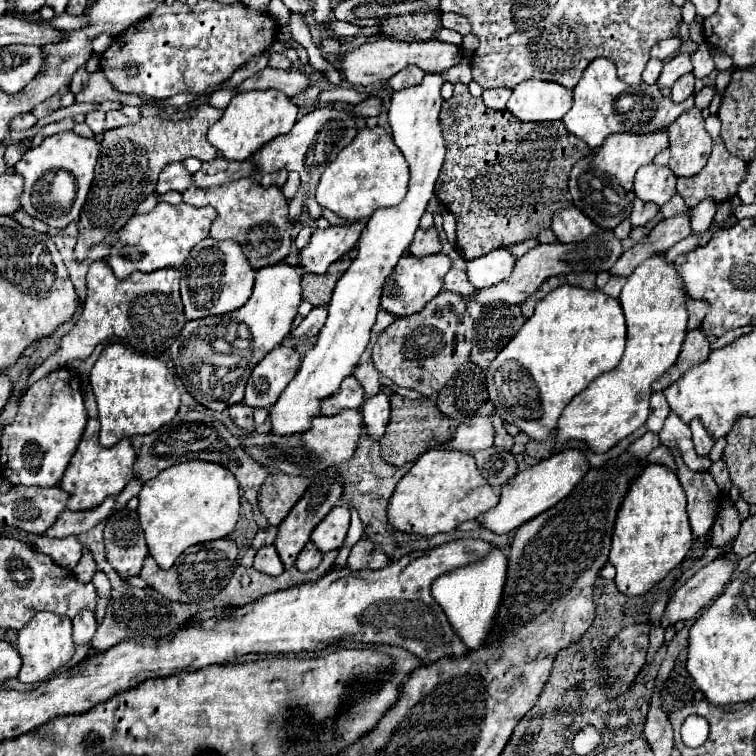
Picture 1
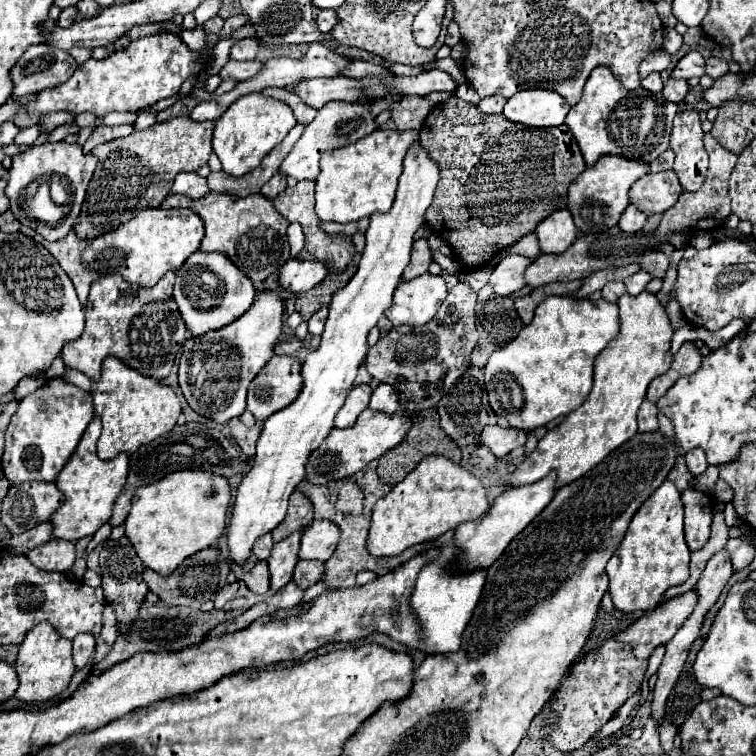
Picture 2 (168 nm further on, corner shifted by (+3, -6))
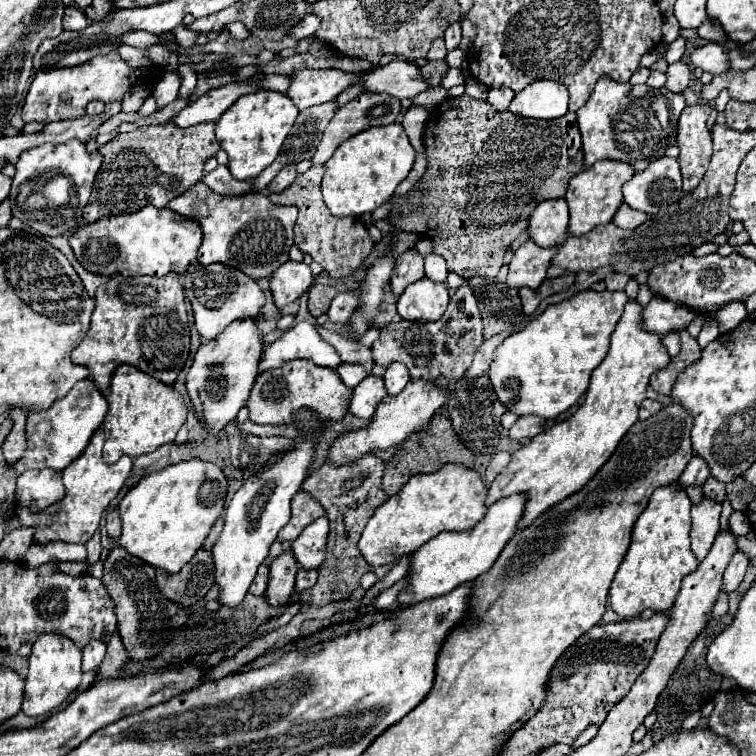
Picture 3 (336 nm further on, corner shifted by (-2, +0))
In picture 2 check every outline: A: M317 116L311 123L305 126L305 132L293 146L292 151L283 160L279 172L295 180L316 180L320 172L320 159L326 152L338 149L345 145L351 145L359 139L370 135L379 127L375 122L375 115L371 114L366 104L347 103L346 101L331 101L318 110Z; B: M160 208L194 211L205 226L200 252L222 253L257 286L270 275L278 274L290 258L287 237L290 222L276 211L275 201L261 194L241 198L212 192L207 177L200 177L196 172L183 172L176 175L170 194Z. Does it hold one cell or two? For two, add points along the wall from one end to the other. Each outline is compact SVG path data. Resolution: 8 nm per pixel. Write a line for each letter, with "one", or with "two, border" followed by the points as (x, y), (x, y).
A: one
B: two, border (211, 191), (209, 194), (199, 198), (192, 198), (187, 194), (181, 193), (170, 194)

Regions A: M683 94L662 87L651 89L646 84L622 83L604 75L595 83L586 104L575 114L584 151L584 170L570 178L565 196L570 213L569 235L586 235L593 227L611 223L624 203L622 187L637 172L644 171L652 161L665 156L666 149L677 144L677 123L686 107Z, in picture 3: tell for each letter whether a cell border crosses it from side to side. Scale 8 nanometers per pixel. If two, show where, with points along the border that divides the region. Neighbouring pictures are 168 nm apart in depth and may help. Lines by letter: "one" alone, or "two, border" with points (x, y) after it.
A: two, border (584, 168), (598, 160), (619, 159), (629, 163), (636, 172)

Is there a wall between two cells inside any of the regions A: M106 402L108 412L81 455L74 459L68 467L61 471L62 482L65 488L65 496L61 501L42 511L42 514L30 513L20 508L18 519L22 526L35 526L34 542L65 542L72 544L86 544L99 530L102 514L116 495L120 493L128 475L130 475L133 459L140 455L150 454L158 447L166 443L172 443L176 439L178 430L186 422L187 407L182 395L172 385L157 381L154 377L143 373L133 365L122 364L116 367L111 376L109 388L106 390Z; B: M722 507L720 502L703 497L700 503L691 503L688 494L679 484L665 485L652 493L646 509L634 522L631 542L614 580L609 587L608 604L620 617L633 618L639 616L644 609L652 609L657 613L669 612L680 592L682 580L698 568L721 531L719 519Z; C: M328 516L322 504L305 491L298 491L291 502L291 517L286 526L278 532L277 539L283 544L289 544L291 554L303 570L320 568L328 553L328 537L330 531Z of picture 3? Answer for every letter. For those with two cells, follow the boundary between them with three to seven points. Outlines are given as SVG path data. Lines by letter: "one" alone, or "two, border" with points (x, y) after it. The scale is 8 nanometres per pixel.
A: two, border (101, 427), (104, 435), (103, 460), (113, 463), (124, 454), (132, 460)
B: two, border (693, 504), (689, 510), (690, 529), (688, 536), (690, 550), (699, 561)
C: two, border (324, 516), (315, 518), (293, 541), (288, 543)

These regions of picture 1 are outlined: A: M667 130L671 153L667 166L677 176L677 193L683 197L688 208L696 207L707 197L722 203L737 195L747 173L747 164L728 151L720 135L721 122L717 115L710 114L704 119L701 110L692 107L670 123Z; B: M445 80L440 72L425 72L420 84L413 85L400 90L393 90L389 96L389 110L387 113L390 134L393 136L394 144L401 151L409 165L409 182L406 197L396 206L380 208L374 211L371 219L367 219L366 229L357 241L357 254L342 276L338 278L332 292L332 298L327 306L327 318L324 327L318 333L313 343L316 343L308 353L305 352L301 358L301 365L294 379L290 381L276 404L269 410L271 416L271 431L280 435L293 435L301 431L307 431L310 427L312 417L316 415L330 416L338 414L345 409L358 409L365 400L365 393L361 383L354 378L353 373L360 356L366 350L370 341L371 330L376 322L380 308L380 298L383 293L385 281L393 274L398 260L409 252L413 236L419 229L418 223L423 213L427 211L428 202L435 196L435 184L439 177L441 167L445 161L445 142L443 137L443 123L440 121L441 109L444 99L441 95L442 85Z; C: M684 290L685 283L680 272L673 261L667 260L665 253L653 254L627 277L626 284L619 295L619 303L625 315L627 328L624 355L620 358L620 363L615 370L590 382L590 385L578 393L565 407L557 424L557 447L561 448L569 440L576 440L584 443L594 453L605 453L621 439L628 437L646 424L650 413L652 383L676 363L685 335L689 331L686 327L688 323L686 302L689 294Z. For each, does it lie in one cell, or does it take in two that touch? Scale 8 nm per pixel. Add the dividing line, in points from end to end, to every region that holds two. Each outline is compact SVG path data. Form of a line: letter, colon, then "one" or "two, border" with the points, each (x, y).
A: two, border (705, 119), (705, 130), (712, 139), (710, 154), (696, 174), (677, 177)
B: two, border (350, 375), (341, 381), (334, 392), (319, 402), (321, 414)
C: one

